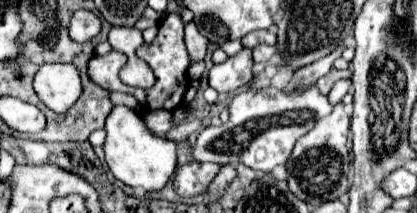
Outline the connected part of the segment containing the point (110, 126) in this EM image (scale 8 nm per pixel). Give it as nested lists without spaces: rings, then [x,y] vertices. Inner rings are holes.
[[[115,106],[105,122],[107,140],[105,140],[105,162],[113,176],[131,188],[141,188],[145,192],[157,192],[167,186],[169,178],[175,172],[175,144],[167,138],[155,138],[135,110],[127,106]]]

